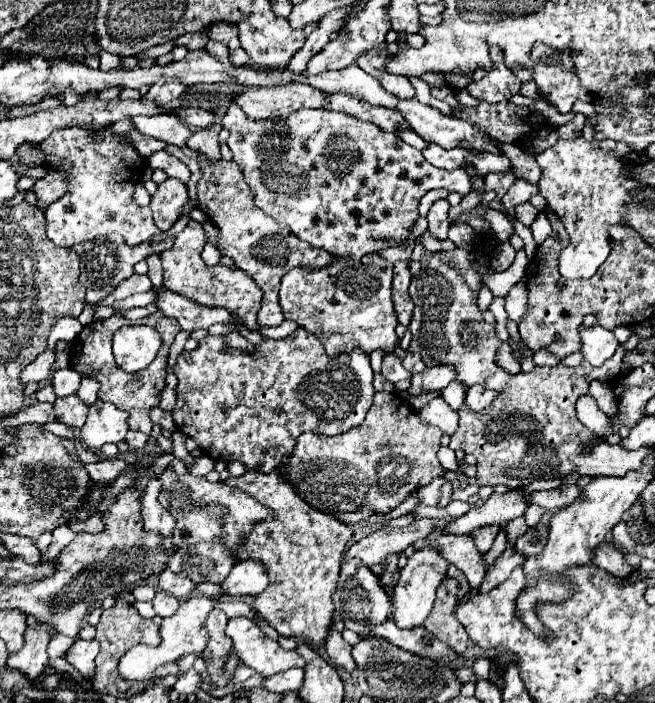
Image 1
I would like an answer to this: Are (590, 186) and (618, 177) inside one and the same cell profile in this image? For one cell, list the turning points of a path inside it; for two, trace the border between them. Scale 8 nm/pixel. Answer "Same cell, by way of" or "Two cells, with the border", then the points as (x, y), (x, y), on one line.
Same cell, by way of (606, 181)

